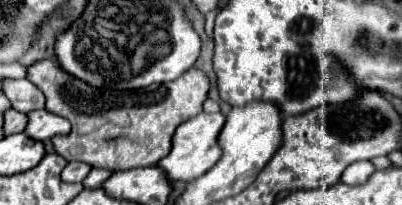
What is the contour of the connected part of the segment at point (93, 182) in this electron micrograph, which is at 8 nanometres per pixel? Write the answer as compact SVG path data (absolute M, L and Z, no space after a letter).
M94 168L92 172L90 172L90 176L86 176L86 182L82 182L84 184L84 188L100 188L102 186L102 182L110 176L112 172L106 172L106 170L98 170L98 168Z

